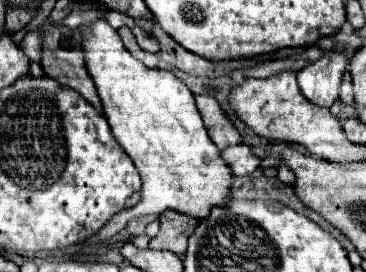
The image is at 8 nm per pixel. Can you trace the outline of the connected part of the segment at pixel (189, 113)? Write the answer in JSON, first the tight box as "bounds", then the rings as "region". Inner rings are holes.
{"bounds":[66,19,233,255],"region":[[[97,19],[93,27],[83,27],[83,49],[111,131],[135,163],[143,187],[141,201],[135,207],[117,213],[96,235],[69,247],[66,253],[74,255],[86,246],[108,240],[139,215],[181,211],[183,215],[205,219],[213,207],[227,207],[231,201],[233,171],[223,161],[217,145],[209,141],[195,97],[185,83],[171,71],[149,69],[137,61],[105,19]]]}

